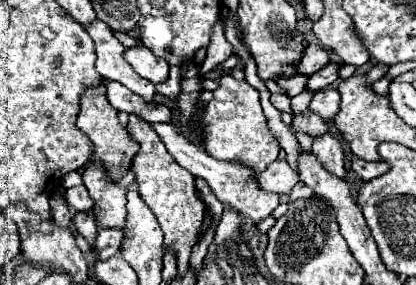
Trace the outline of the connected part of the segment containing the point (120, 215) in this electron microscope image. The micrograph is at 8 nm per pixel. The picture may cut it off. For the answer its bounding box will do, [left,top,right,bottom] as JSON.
[82,162,126,234]

